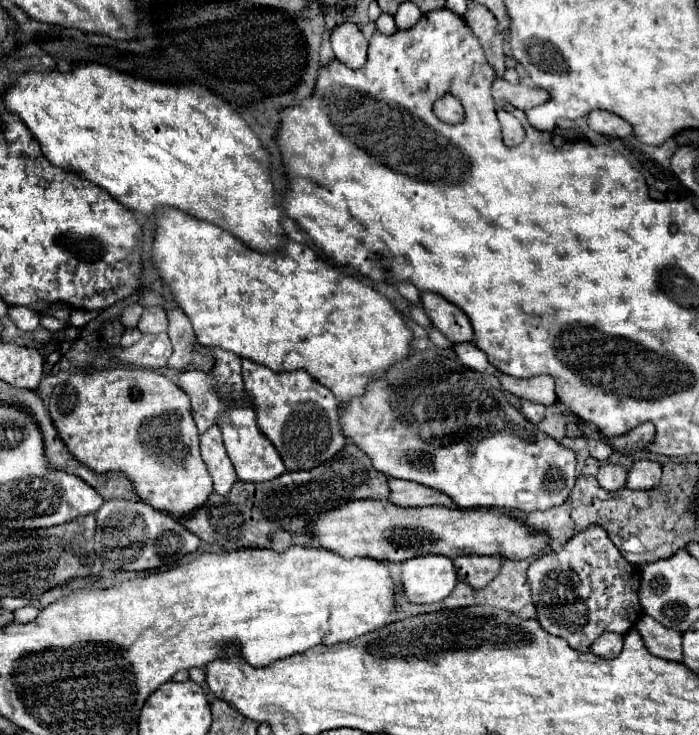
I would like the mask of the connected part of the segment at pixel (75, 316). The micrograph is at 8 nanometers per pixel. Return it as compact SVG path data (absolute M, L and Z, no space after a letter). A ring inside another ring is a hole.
M72 310L70 315L70 323L73 325L73 327L84 327L89 323L90 321L94 320L98 317L100 314L100 311L77 311Z

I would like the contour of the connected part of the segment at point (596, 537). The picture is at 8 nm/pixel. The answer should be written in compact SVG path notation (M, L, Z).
M590 526L580 534L572 536L560 552L550 552L548 556L542 554L536 562L528 568L528 582L532 588L532 600L538 610L538 622L542 628L554 636L564 638L574 650L586 652L590 644L604 632L626 634L642 614L638 602L638 588L640 588L640 572L622 558L618 548L612 544L608 534L600 526Z

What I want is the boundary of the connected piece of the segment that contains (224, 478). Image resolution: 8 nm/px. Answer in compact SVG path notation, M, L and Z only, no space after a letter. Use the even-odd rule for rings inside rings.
M218 426L208 428L202 436L200 436L200 452L202 452L202 460L206 462L212 480L214 480L214 490L218 494L228 494L232 484L238 480L234 466L230 462L230 458L226 456L226 448L222 442L222 432Z

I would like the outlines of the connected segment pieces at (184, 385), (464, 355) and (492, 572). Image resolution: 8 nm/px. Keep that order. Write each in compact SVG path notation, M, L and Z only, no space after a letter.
M218 350L218 358L216 358L216 368L214 368L214 376L210 374L202 374L202 372L186 372L178 378L180 388L190 396L192 400L192 410L208 420L218 420L218 416L222 414L222 410L226 410L230 404L234 402L244 402L244 404L252 404L252 400L246 396L244 388L242 388L242 378L238 376L238 356L234 352L226 352L226 350Z
M462 342L462 344L456 344L454 346L454 354L470 368L478 370L478 372L484 372L484 374L492 374L496 376L498 370L488 362L488 358L484 356L484 352L480 348L476 348L472 342Z
M458 556L454 558L456 574L468 582L472 588L486 588L488 582L500 572L502 560L498 556Z

